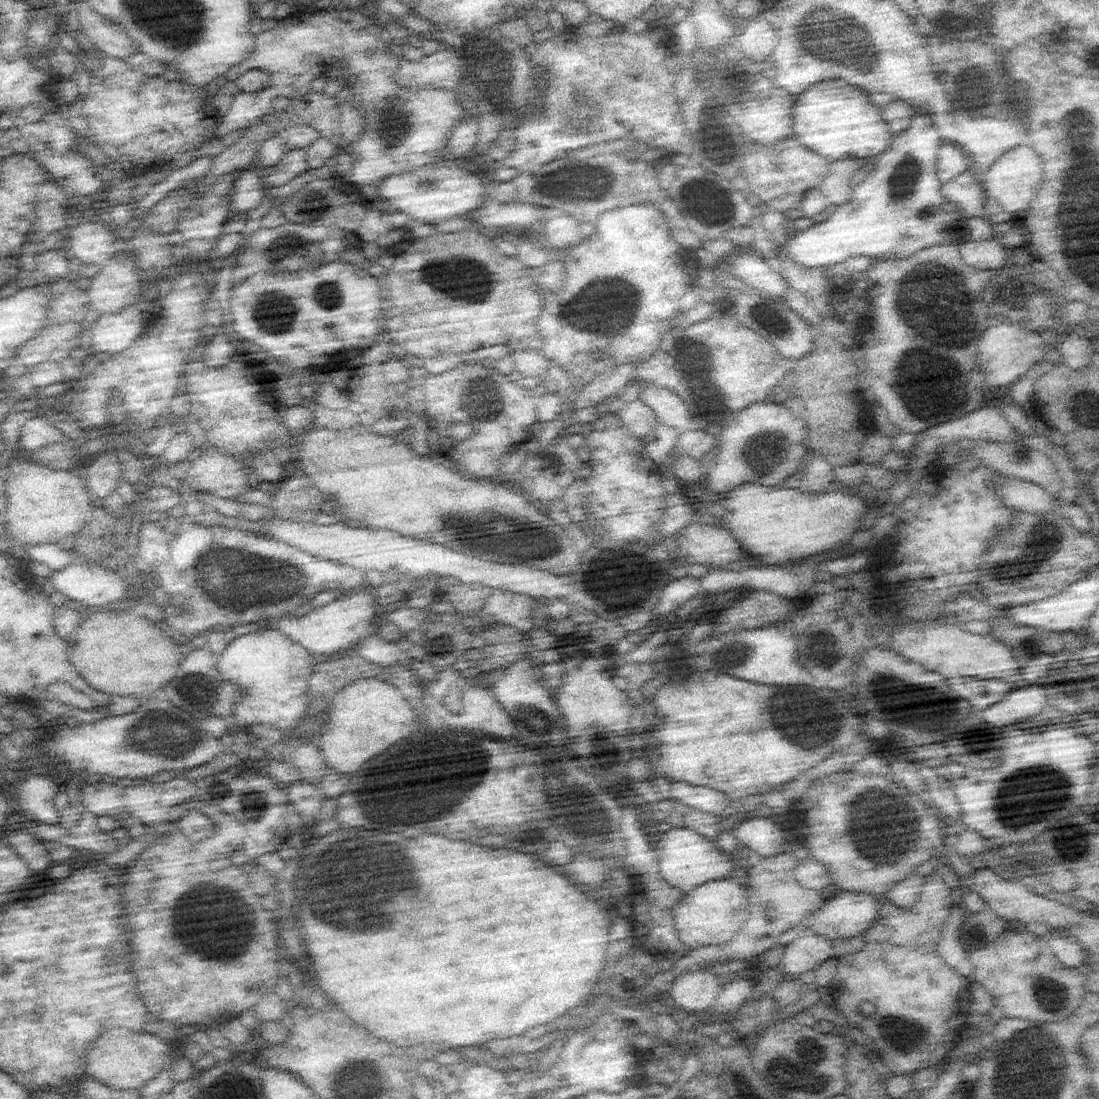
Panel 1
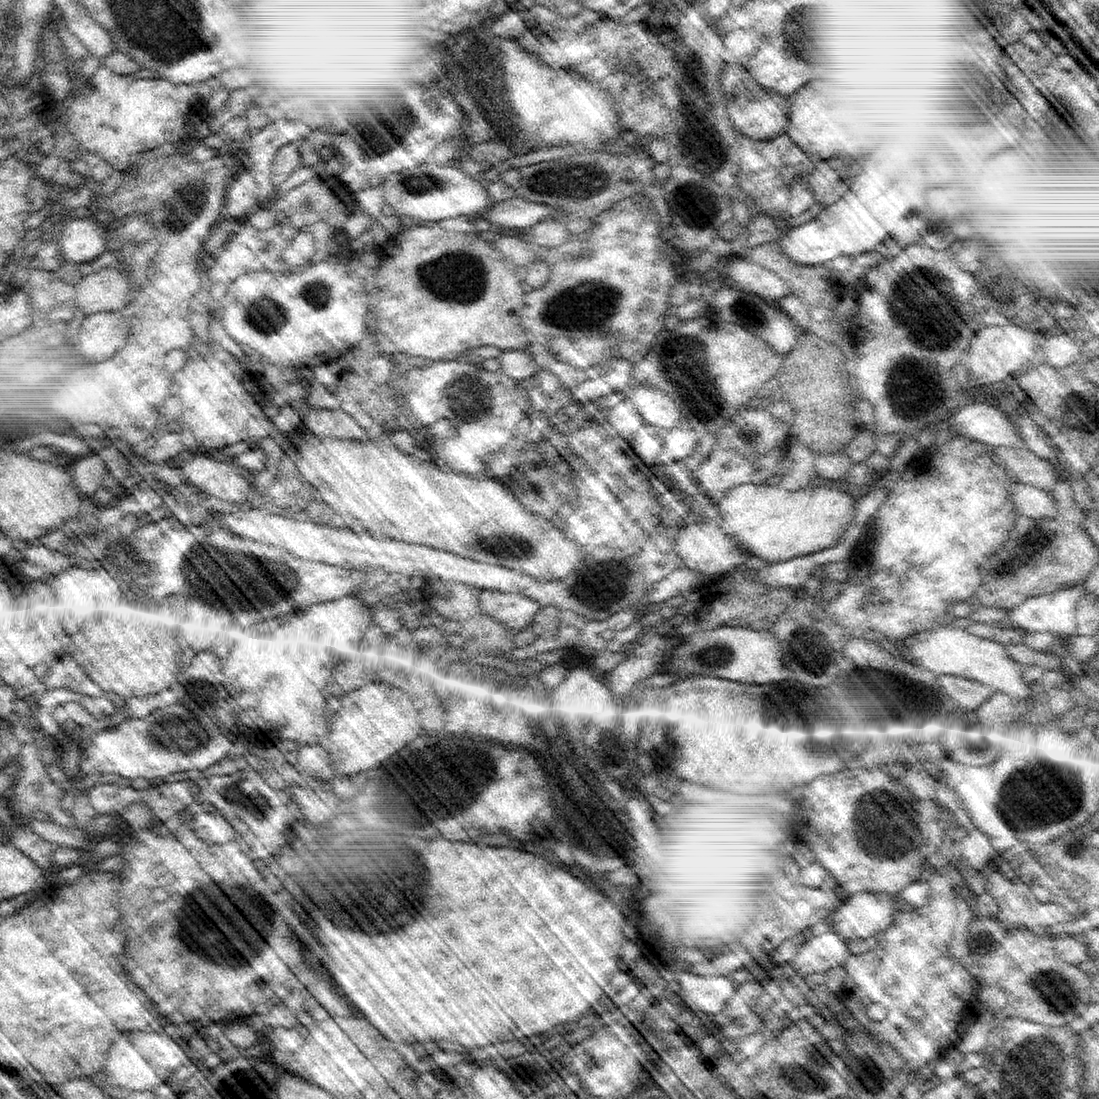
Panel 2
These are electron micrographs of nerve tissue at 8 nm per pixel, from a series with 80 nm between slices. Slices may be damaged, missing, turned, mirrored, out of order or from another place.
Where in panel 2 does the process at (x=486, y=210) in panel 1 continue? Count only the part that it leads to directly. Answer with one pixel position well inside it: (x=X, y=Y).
(x=516, y=214)

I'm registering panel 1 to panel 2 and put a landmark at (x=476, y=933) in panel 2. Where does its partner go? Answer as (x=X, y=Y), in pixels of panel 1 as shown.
(x=466, y=932)

